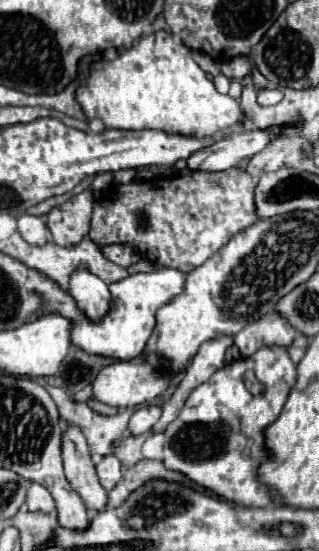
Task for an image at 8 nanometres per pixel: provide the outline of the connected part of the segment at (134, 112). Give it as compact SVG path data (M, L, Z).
M156 31L140 37L130 49L122 49L112 61L96 61L90 65L90 75L76 89L76 101L82 105L88 119L102 119L110 129L160 129L166 133L210 137L242 121L244 111L230 95L216 91L206 73L192 57L192 49L174 41L170 33Z

